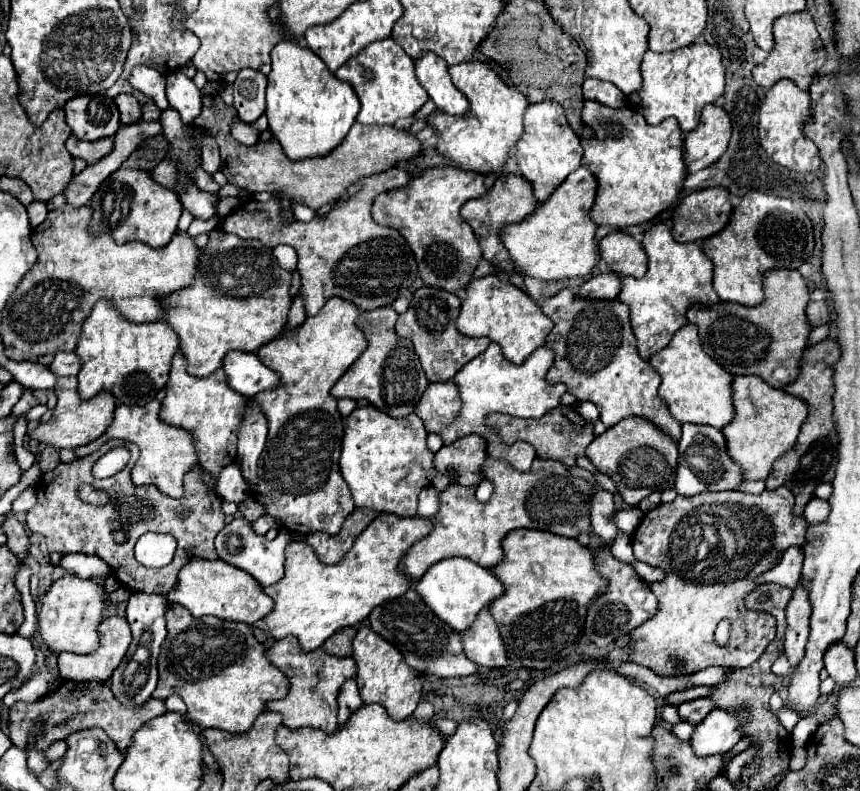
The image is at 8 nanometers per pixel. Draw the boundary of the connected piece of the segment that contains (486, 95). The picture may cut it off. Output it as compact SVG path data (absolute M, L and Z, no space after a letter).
M479 60L455 64L449 68L449 74L453 84L469 100L469 110L459 117L437 109L429 115L429 126L439 132L438 136L443 141L435 144L435 152L465 170L481 174L499 172L509 156L509 150L523 134L523 112L529 106L527 98L517 88L503 84L501 78Z

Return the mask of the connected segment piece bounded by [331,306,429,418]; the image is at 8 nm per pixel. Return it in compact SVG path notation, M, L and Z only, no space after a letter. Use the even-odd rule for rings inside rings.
M383 306L379 310L369 310L363 312L361 318L357 320L357 326L367 338L367 348L361 354L359 360L351 364L351 368L337 380L337 384L331 388L331 394L335 398L365 398L369 404L375 408L383 410L389 416L407 416L415 410L415 404L419 402L421 394L427 388L427 378L421 368L419 356L415 354L413 346L409 340L399 338L395 334L395 322L397 322L397 312L391 306ZM387 360L387 380L383 376L383 366Z

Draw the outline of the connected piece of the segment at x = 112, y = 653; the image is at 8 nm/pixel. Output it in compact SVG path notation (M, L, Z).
M109 614L103 618L103 622L99 624L99 646L95 650L95 654L71 654L71 652L61 652L59 654L59 672L61 678L65 680L79 680L79 682L87 682L87 680L107 680L111 676L111 672L121 664L127 648L131 642L131 630L129 630L129 622L125 616L117 616L117 614Z

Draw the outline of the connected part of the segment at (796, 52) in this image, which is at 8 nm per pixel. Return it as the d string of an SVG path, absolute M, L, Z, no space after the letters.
M795 12L795 14L785 14L781 18L777 18L773 22L773 36L775 36L775 46L769 52L767 60L759 66L753 68L753 80L769 90L777 80L787 78L791 82L795 82L801 90L807 90L811 86L811 80L815 76L815 72L823 66L825 62L825 50L821 44L821 38L817 34L815 22L811 18L811 14L803 12Z

